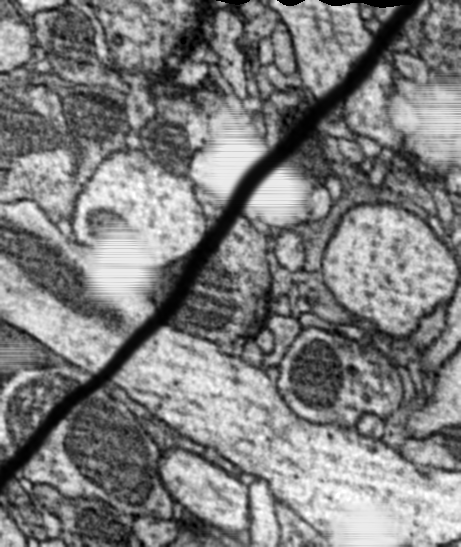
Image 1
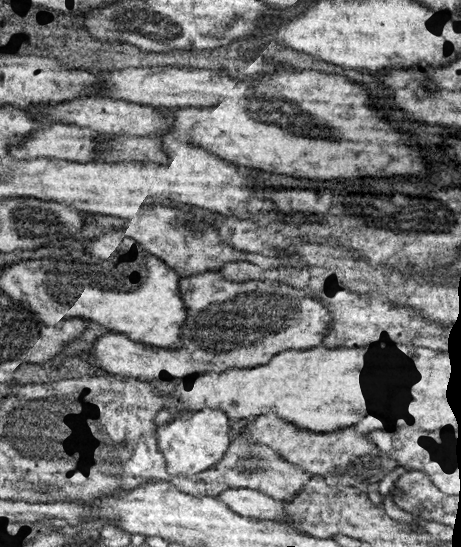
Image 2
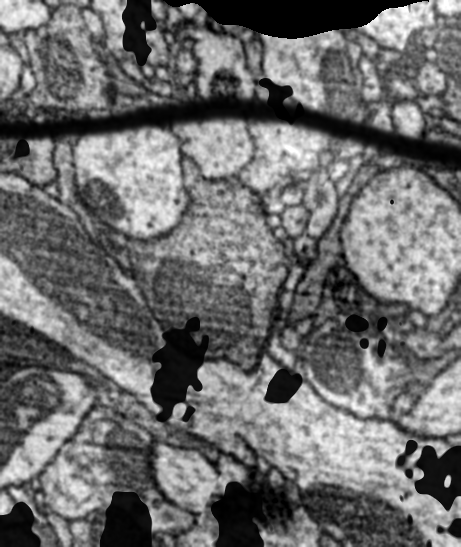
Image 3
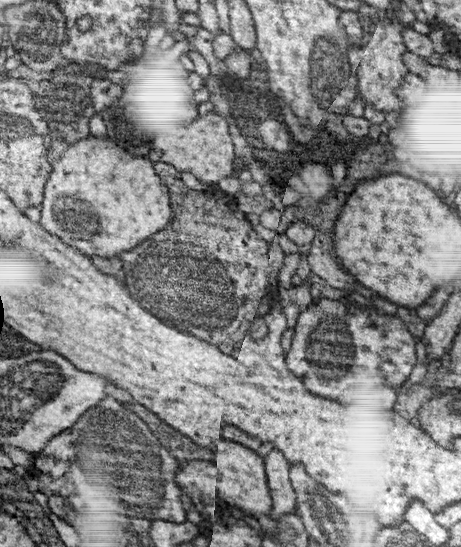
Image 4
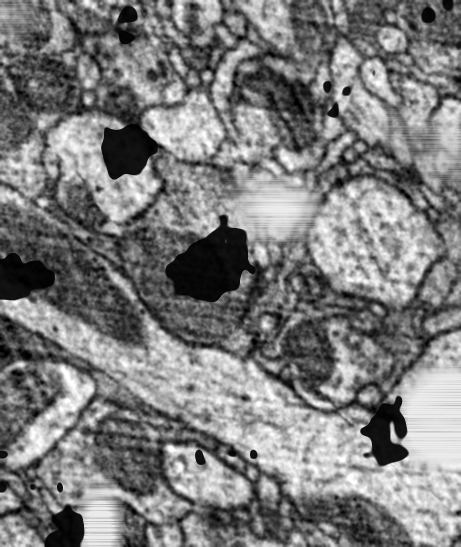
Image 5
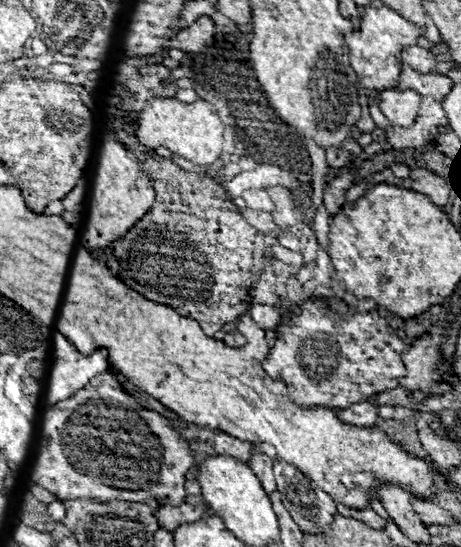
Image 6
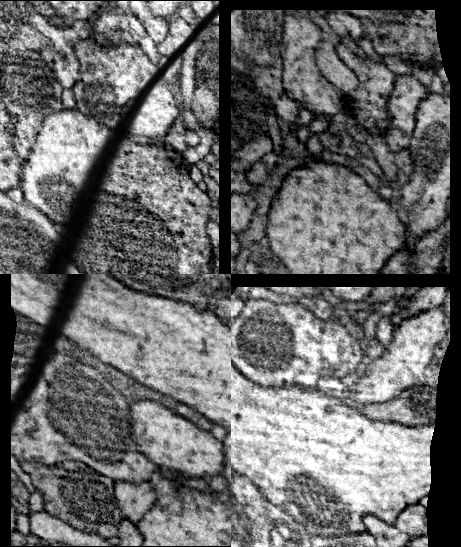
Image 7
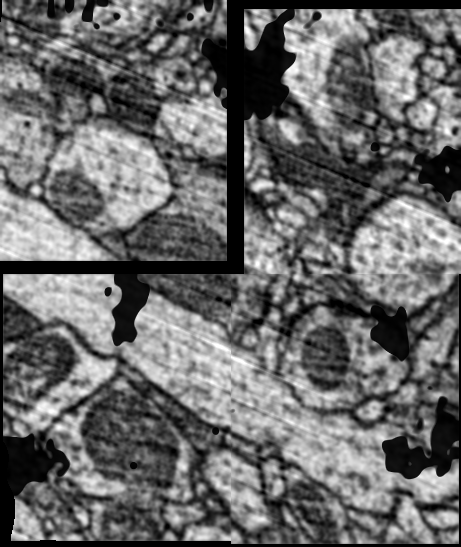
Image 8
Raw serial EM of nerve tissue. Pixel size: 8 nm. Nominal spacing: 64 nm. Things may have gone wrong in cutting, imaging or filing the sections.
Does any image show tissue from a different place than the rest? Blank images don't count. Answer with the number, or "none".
2

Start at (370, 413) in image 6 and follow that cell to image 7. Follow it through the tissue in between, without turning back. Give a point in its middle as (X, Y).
(330, 385)

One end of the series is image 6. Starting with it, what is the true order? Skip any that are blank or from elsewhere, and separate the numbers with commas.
6, 8, 4, 1, 7, 5, 3

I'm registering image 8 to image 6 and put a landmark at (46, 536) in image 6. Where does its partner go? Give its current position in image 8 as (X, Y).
(75, 536)

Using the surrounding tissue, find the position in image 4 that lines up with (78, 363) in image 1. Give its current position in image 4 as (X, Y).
(54, 350)

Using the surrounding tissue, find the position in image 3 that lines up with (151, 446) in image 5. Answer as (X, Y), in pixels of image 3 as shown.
(156, 455)

